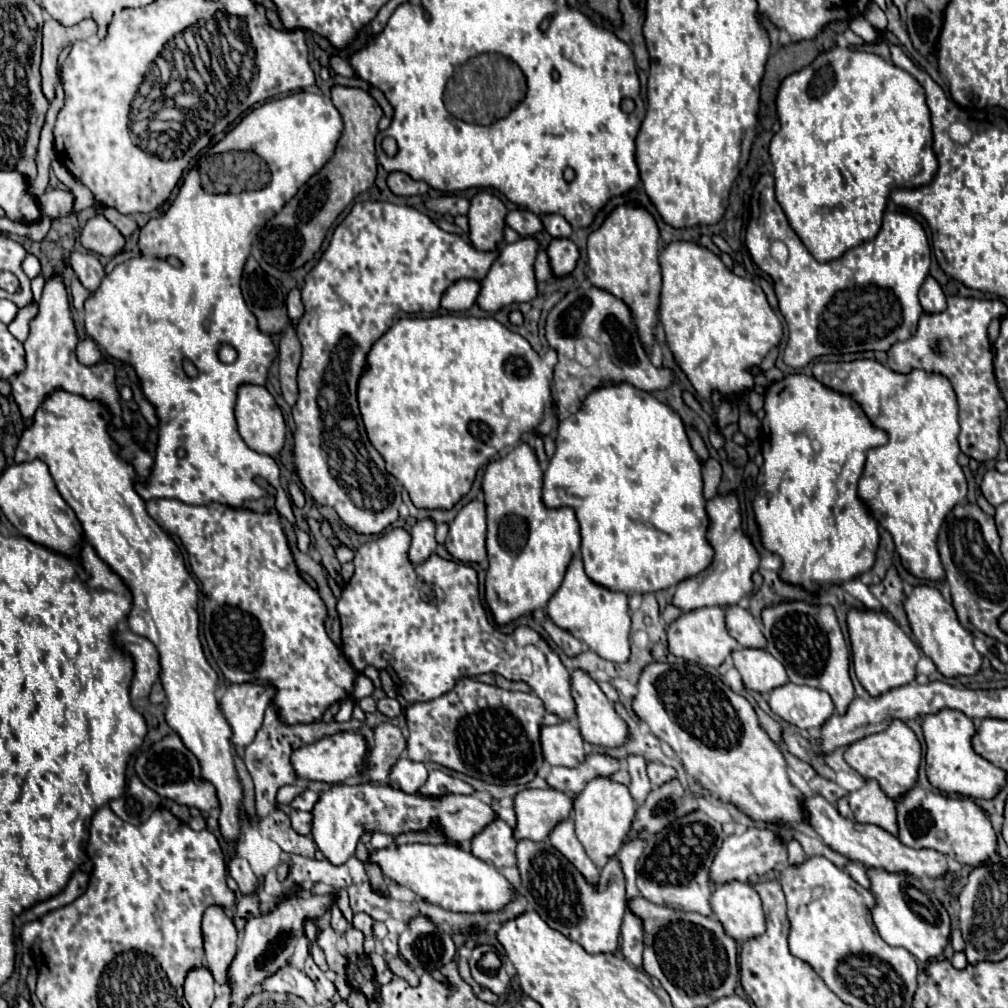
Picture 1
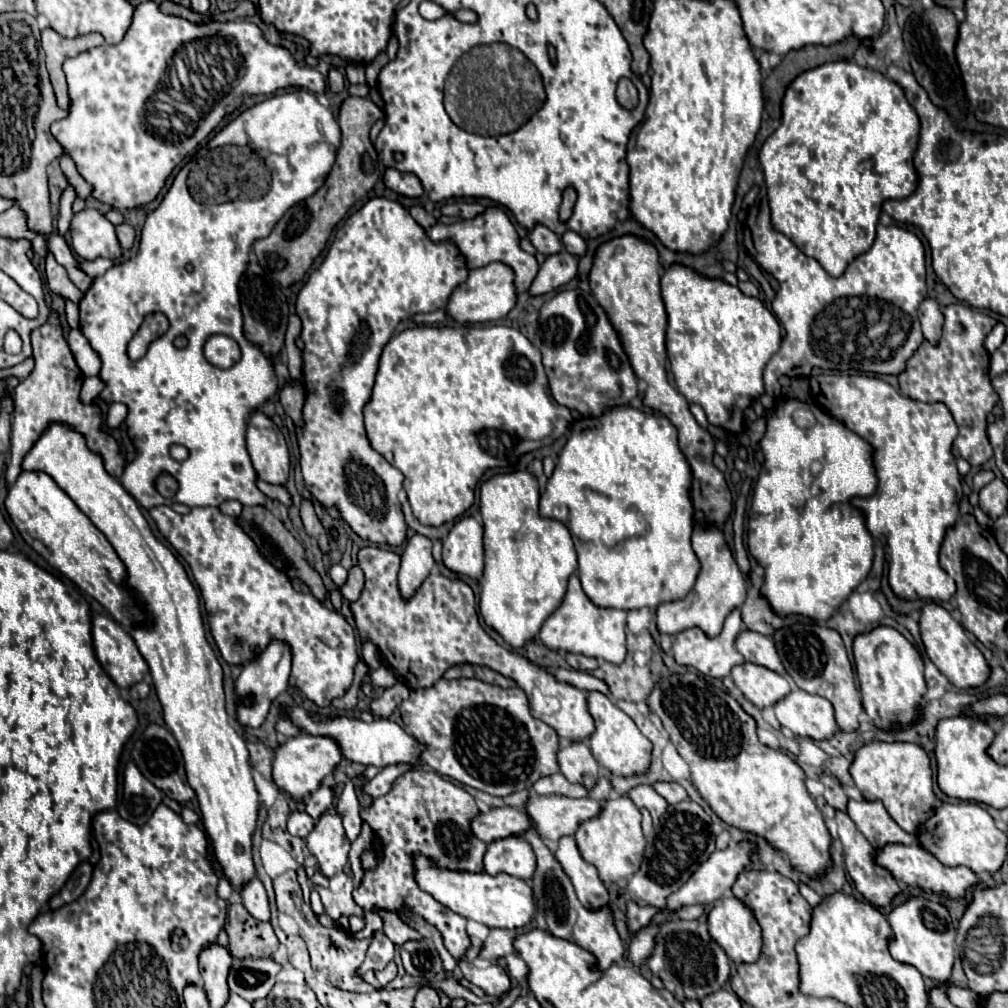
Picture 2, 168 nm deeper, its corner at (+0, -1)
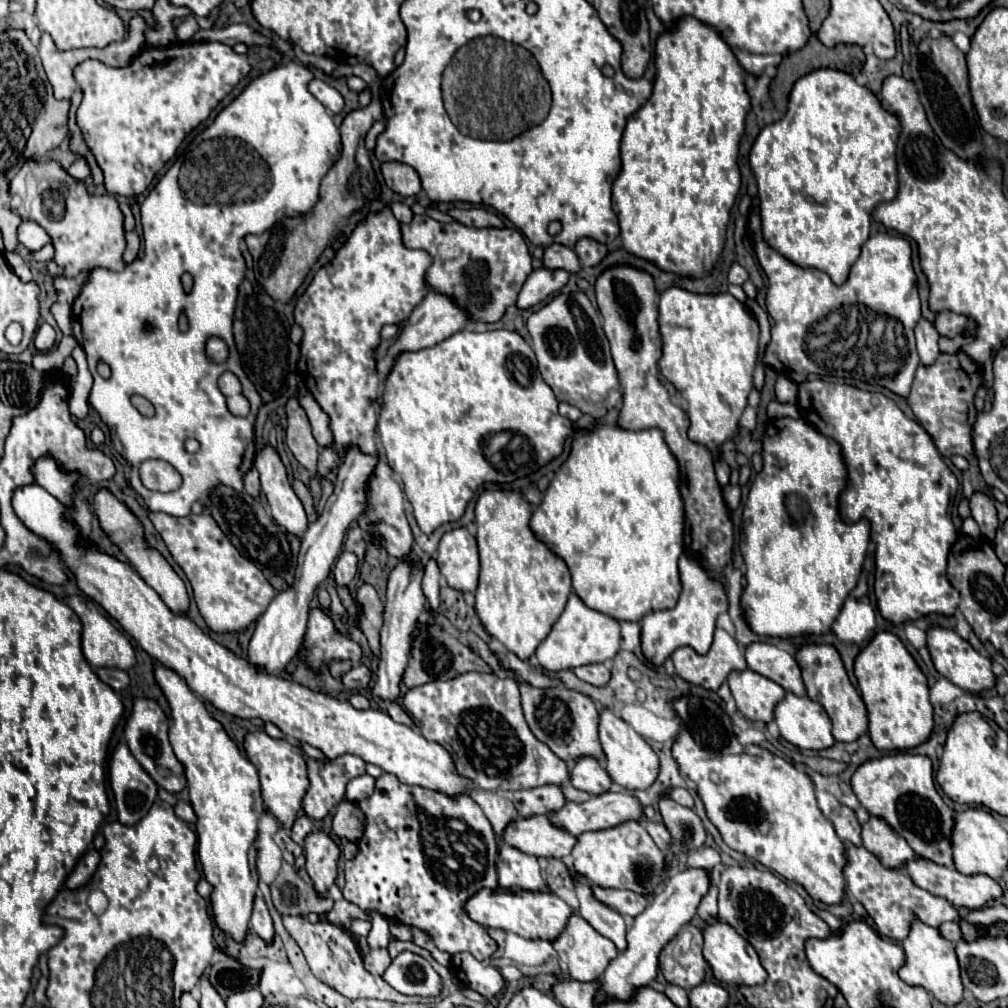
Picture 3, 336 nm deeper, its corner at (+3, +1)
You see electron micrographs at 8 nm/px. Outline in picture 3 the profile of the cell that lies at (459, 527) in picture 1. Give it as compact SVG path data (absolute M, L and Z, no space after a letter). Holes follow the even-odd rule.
M465 527L445 533L439 541L437 565L449 587L461 593L475 591L479 575L479 553L475 537Z

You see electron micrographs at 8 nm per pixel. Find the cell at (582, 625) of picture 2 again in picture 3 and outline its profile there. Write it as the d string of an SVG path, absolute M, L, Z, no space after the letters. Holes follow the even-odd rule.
M575 593L569 595L569 601L553 625L547 639L537 647L537 659L543 669L549 673L557 673L561 669L575 669L581 665L591 663L603 663L607 659L613 659L621 647L621 627L619 621L589 609Z

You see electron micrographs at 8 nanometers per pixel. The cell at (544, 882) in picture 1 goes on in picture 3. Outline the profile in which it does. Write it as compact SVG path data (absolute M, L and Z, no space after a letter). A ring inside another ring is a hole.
M573 915L569 919L565 931L553 941L553 947L559 955L559 961L565 963L567 975L581 983L597 981L603 975L605 967L611 963L611 959L617 957L617 947L603 935L597 935L597 931L593 931L593 927L589 927L589 923L585 923L585 919L581 919L579 915Z

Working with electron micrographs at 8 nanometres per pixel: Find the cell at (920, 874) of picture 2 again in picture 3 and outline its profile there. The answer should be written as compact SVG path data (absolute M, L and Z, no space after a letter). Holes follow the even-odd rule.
M913 859L907 863L907 873L909 877L915 881L915 885L919 885L921 889L933 893L933 895L939 895L939 897L945 897L949 899L955 907L965 907L965 909L981 909L985 903L993 901L993 899L999 899L1003 895L1003 889L1001 885L987 877L987 875L961 875L957 869L949 869L949 867L941 867L937 863L929 863L927 859Z

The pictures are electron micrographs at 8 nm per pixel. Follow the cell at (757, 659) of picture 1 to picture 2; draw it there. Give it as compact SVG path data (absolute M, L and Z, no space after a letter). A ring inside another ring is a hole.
M750 661L734 665L732 679L738 685L738 689L760 709L774 705L790 693L790 683L784 675Z

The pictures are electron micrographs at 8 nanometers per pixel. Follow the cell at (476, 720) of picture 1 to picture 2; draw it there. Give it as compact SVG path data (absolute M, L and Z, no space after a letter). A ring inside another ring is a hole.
M440 679L428 689L414 689L400 705L408 733L424 745L422 761L436 773L490 795L510 795L530 789L540 777L558 771L558 735L532 717L528 697L520 687L502 689L478 679Z

